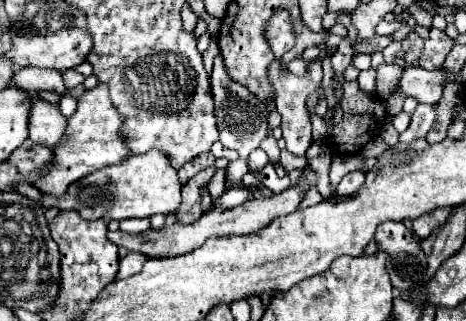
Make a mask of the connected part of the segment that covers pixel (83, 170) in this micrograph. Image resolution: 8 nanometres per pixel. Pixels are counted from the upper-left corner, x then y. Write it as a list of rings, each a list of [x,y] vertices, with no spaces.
[[[98,85],[90,91],[84,91],[84,95],[78,101],[76,111],[66,119],[66,131],[64,131],[60,143],[52,147],[52,151],[54,151],[52,165],[46,171],[42,171],[40,175],[32,173],[30,175],[32,185],[46,195],[62,197],[64,191],[68,189],[68,185],[74,183],[76,179],[90,175],[92,171],[98,171],[100,167],[120,163],[120,159],[124,159],[124,155],[130,155],[130,151],[124,147],[124,141],[118,135],[120,123],[122,123],[122,115],[112,105],[108,87]]]

